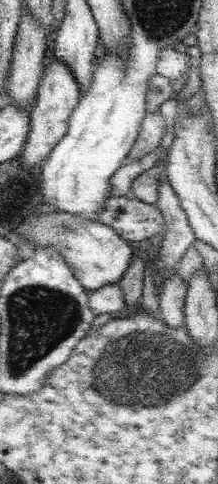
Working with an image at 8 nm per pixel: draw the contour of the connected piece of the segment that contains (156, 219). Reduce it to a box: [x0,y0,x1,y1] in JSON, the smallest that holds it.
[98,195,164,241]

